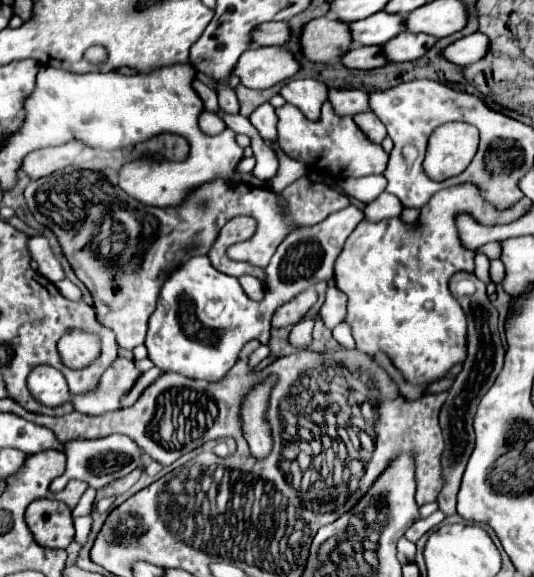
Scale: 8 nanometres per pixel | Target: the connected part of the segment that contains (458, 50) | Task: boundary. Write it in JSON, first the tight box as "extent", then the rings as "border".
{"extent":[444,32,490,66],"border":[[[476,32],[476,34],[470,34],[470,36],[450,44],[444,50],[444,54],[450,62],[460,64],[460,66],[468,66],[468,64],[482,60],[486,56],[488,48],[490,48],[490,38],[482,32]]]}

